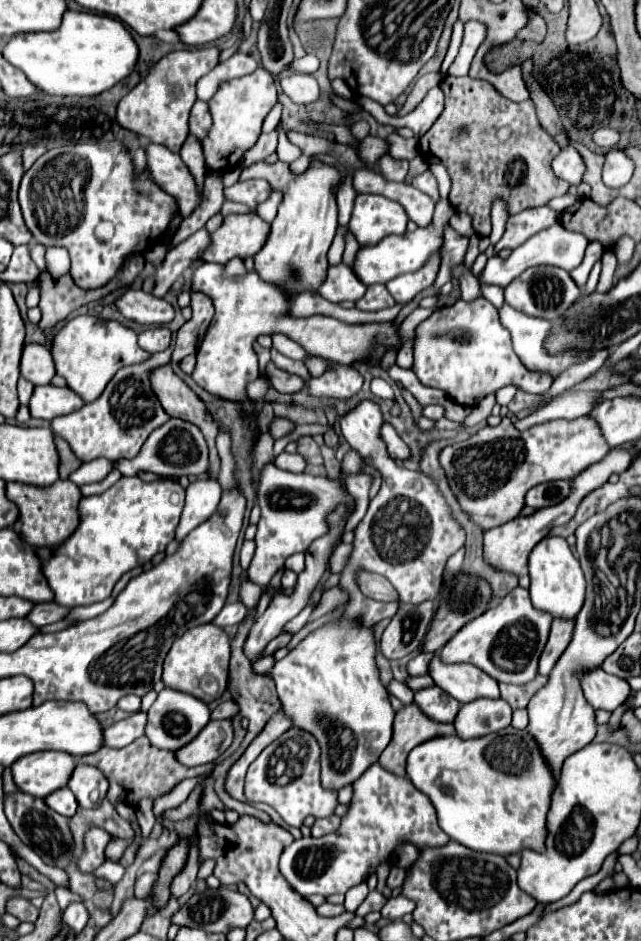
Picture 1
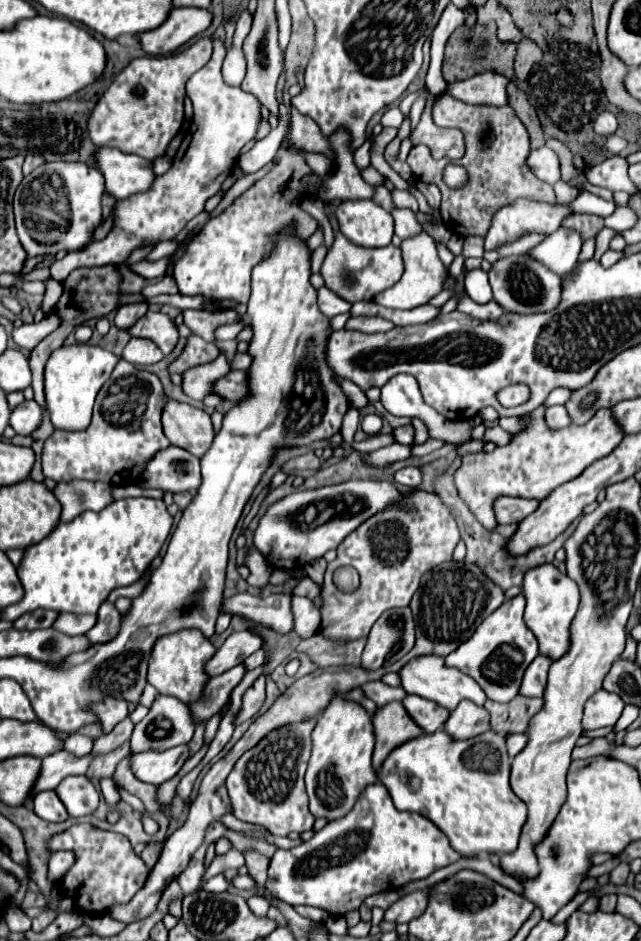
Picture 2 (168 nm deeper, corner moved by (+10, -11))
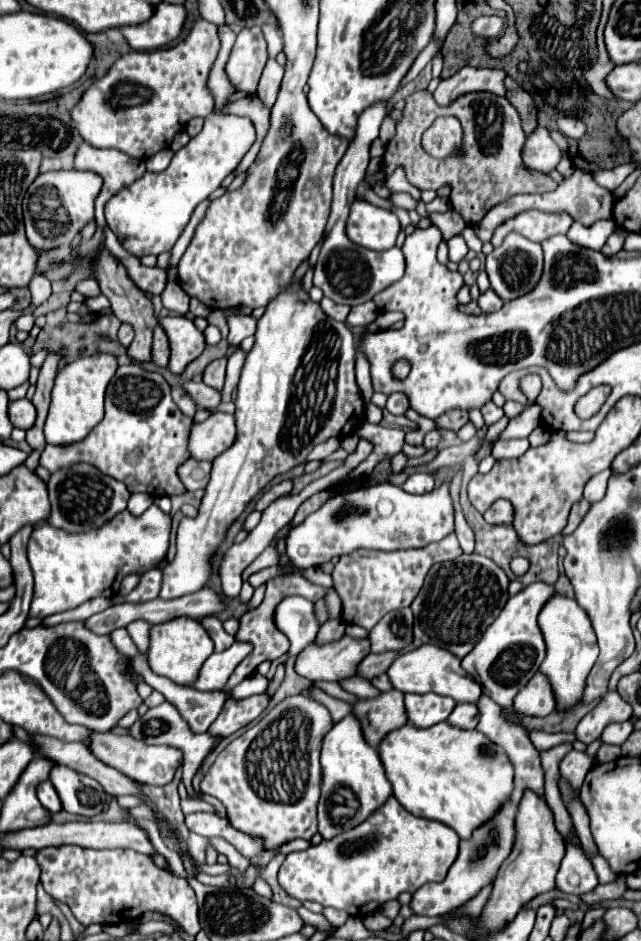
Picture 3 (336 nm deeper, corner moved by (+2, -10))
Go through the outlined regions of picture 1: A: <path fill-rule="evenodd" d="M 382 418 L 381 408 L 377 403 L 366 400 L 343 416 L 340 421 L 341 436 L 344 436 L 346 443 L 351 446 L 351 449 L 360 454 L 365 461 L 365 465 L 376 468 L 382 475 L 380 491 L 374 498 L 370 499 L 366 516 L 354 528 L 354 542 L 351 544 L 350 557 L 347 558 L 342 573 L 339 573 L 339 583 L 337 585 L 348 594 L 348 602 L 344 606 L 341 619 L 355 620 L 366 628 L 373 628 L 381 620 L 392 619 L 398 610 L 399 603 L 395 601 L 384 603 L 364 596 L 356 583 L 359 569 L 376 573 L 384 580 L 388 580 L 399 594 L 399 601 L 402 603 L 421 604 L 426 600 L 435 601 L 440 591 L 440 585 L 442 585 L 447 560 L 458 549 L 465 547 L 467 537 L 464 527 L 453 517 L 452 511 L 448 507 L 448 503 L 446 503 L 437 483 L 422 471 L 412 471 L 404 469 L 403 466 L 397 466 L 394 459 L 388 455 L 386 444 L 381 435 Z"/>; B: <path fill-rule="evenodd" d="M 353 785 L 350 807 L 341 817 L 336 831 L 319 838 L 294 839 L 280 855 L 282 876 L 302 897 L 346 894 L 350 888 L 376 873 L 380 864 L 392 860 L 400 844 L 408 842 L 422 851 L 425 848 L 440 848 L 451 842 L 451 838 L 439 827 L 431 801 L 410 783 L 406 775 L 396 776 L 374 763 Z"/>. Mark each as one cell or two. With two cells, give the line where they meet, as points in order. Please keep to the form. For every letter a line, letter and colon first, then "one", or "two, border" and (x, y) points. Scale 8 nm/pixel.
A: one
B: one

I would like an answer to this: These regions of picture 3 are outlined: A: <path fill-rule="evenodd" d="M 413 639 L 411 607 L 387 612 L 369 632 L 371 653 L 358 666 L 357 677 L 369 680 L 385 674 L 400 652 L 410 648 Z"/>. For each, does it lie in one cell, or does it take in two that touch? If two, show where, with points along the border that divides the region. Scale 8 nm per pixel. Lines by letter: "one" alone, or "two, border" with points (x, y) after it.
A: two, border (399, 652), (397, 650), (387, 650), (371, 653)

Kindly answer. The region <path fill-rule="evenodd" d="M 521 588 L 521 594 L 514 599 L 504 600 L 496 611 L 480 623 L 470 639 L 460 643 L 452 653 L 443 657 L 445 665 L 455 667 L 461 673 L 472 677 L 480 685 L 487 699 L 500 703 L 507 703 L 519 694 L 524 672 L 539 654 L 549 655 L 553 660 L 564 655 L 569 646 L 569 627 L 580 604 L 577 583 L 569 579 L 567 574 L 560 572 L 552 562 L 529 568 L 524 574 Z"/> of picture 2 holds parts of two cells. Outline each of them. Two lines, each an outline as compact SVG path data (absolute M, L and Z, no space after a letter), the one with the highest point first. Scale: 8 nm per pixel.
M552 562L538 564L524 574L521 595L525 598L523 620L539 643L539 654L558 658L568 650L569 627L580 604L579 587L568 575L560 572Z
M519 594L489 614L476 628L470 639L460 643L452 653L444 658L448 667L455 667L461 673L472 677L487 699L507 703L519 694L522 678L526 668L539 655L539 643L526 622L523 620L525 598Z

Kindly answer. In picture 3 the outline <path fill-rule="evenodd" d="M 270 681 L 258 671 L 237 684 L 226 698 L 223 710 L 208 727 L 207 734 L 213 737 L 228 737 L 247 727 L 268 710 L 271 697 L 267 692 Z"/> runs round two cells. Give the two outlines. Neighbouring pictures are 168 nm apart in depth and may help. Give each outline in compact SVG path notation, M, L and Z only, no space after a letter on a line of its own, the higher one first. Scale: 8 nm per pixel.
M258 671L252 676L244 679L243 682L237 684L232 692L231 696L237 699L249 698L250 696L255 696L257 694L262 694L267 692L270 681L267 677L259 674Z
M266 693L241 699L229 695L223 710L211 727L208 727L207 734L213 737L228 737L237 730L247 727L268 710L270 699Z

